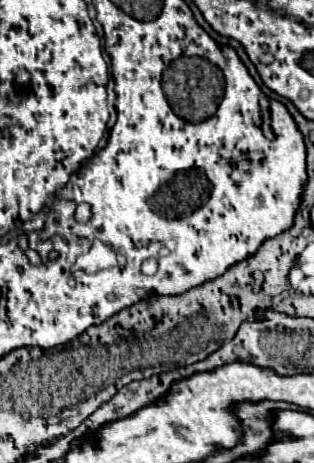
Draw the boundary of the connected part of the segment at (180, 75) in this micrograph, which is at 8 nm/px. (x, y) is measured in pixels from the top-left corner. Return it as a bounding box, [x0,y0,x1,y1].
[163,57,225,123]

